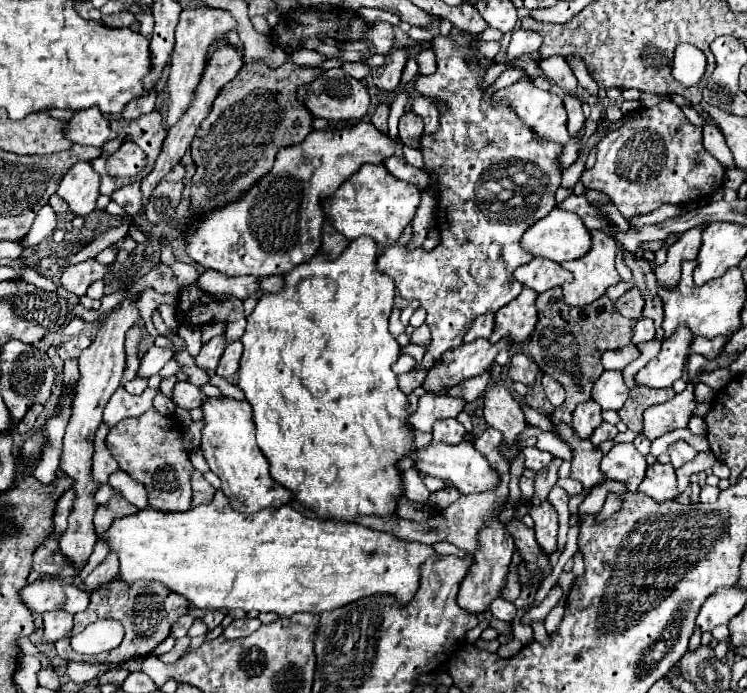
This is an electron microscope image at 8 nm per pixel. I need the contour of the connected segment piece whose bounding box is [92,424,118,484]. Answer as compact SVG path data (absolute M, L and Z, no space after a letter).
M100 424L98 432L96 432L96 438L94 438L94 444L96 444L96 452L94 452L94 466L92 466L92 472L94 472L94 480L98 484L106 484L108 482L108 476L118 470L118 464L116 460L112 458L112 454L108 452L106 444L104 444L104 438L108 434L108 426L106 424Z

